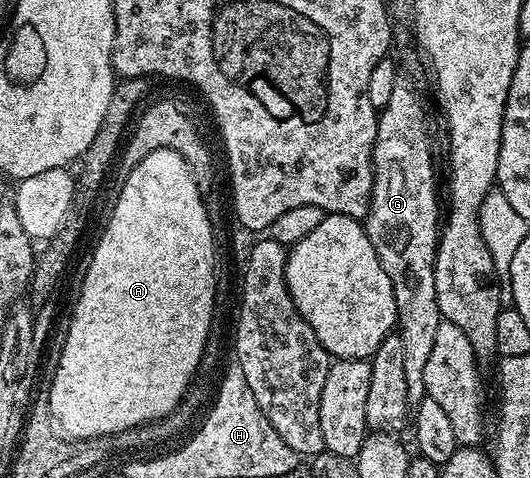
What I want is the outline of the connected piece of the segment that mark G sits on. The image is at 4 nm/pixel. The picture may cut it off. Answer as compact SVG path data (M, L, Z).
M399 77L396 86L392 88L391 100L380 109L374 142L374 188L364 226L372 241L372 249L376 249L376 257L380 257L380 265L384 265L384 273L388 273L388 281L392 281L392 293L396 293L396 333L404 348L404 377L407 378L408 397L411 404L416 405L427 398L424 365L428 365L428 353L432 353L432 344L436 342L436 329L440 329L444 320L440 305L436 305L434 262L440 234L440 207L438 211L438 191L434 188L434 155L430 152L426 107L417 89L406 77Z

